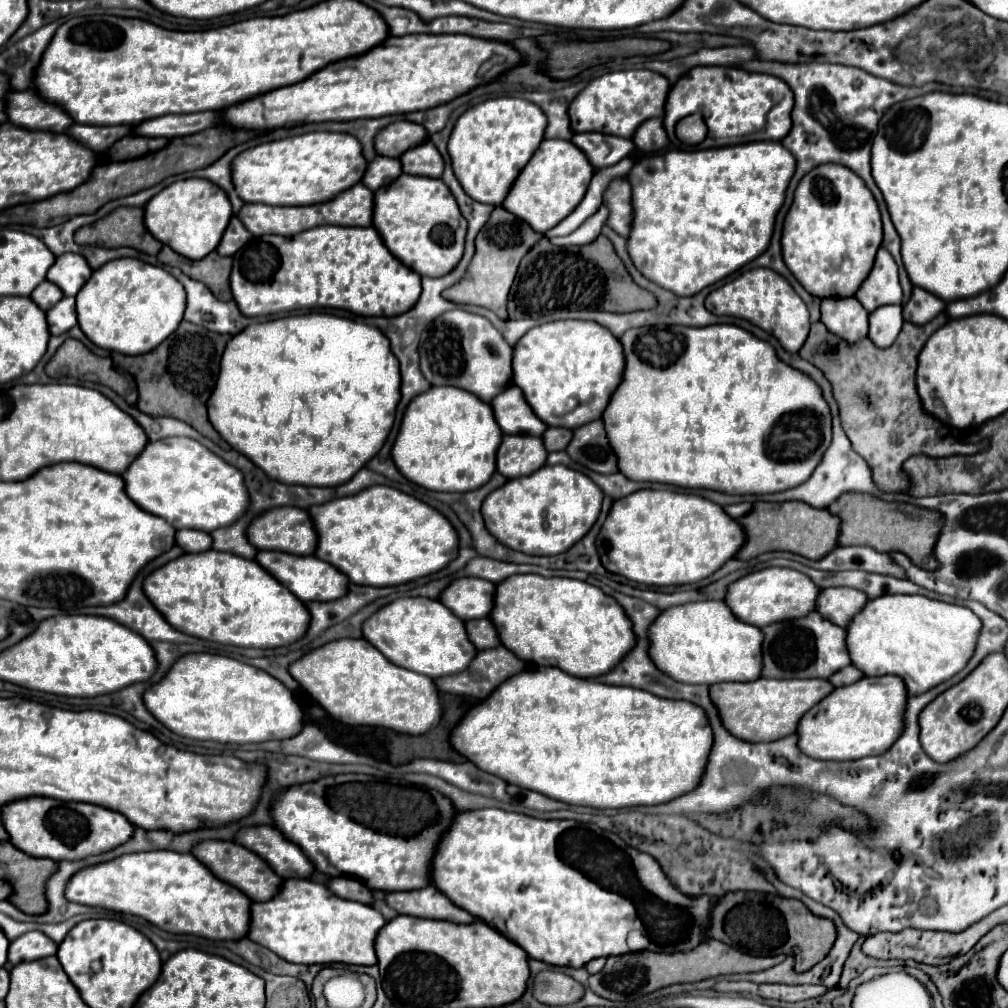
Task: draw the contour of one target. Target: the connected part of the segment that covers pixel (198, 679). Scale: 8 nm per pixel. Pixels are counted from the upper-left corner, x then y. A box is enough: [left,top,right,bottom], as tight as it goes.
[144,654,304,744]

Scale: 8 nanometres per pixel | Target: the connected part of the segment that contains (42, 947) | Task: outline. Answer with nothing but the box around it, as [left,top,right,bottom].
[8,930,58,964]

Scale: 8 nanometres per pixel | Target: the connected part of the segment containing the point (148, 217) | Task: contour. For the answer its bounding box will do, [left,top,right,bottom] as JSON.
[144,178,232,260]

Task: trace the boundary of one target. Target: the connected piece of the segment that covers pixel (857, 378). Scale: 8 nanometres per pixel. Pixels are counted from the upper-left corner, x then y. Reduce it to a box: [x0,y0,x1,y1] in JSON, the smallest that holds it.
[800,312,988,492]

